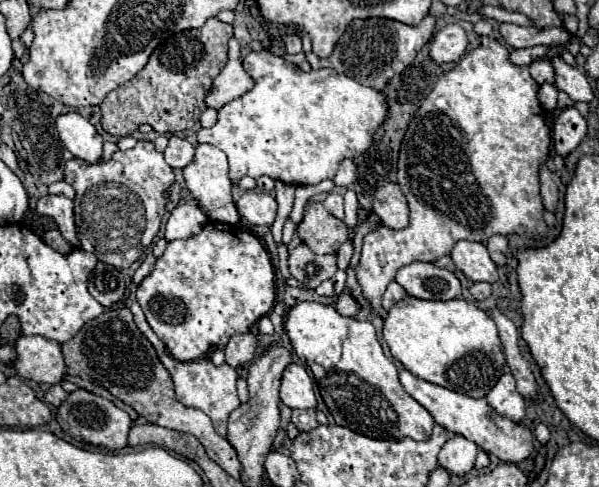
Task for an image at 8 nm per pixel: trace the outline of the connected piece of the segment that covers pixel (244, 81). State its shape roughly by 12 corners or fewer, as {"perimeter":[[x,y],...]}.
{"perimeter":[[229,40],[229,60],[205,98],[223,108],[255,86],[243,70],[241,46]]}

